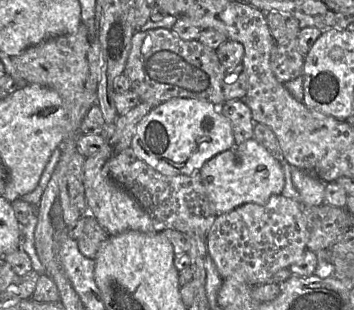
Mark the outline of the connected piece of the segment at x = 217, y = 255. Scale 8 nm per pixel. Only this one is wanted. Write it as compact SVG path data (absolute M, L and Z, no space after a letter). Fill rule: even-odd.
M282 194L272 195L265 204L246 203L219 214L206 236L208 254L221 278L234 278L248 286L265 284L277 271L300 262L307 241L302 203Z

